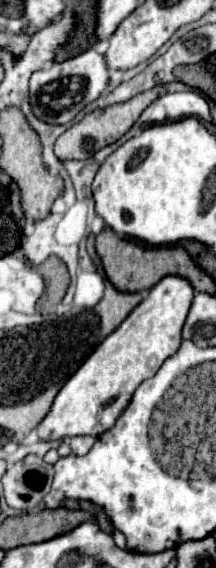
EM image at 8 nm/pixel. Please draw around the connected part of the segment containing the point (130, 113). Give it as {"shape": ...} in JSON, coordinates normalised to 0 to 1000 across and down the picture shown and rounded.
{"shape":[[[722,153],[713,157],[685,157],[574,181],[537,181],[537,185],[509,185],[509,188],[481,188],[481,192],[444,192],[407,202],[389,202],[361,217],[343,217],[324,227],[306,227],[269,245],[259,245],[259,255],[250,255],[250,269],[306,283],[306,280],[398,280],[398,276],[426,276],[444,266],[463,266],[472,259],[546,248],[611,220],[620,213],[648,206],[657,192],[676,192],[676,185],[694,185],[704,178],[722,174]]]}

